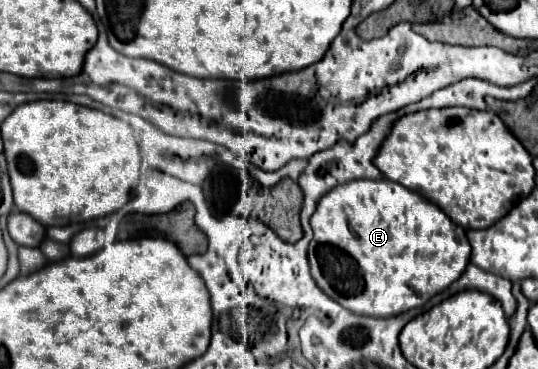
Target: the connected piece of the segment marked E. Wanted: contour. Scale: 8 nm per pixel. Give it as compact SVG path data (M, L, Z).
M352 180L324 194L310 218L314 238L308 246L310 274L334 302L354 314L396 316L422 306L430 296L450 286L468 266L466 230L456 226L436 204L390 180Z

